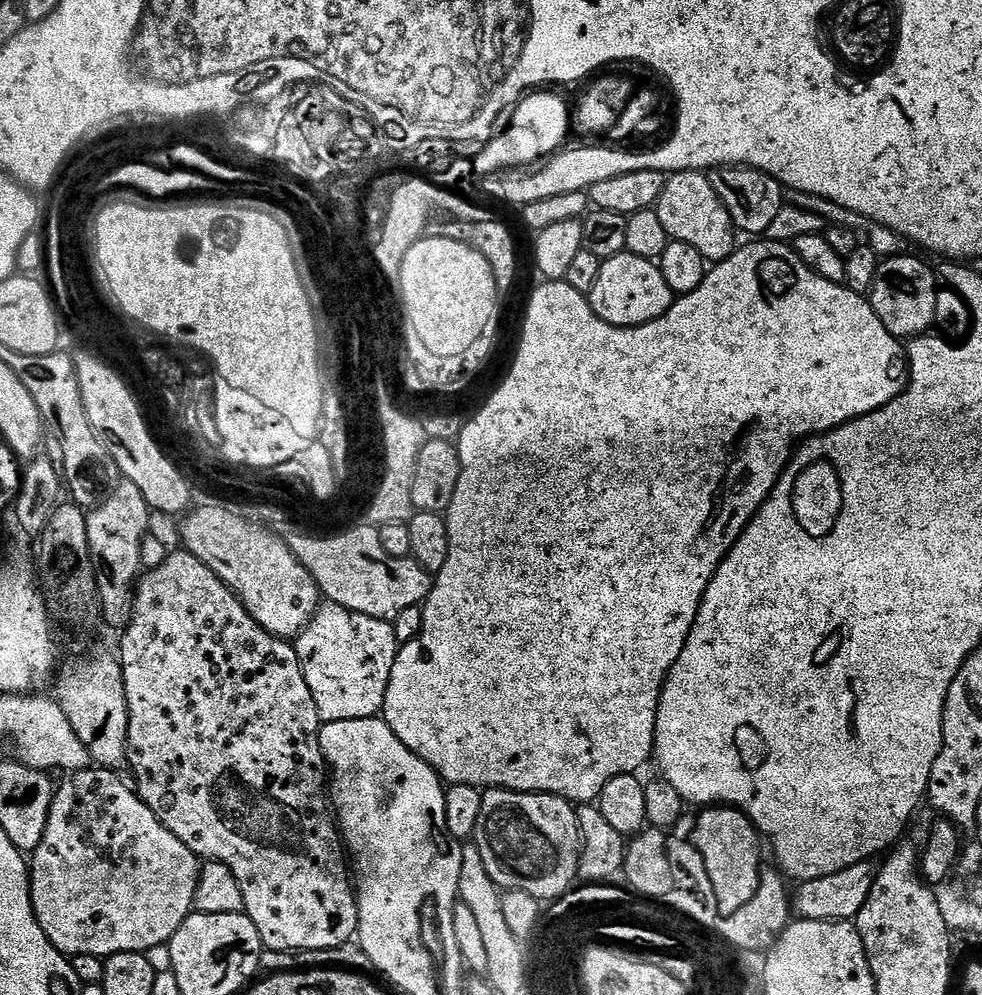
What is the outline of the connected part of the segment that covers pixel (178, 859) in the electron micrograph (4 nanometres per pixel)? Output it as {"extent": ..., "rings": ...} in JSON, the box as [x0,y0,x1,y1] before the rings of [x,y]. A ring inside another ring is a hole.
{"extent":[30,766,201,958],"rings":[[[89,766],[83,772],[73,772],[67,777],[64,785],[57,787],[52,796],[52,805],[49,808],[48,821],[46,822],[45,832],[42,834],[40,845],[30,856],[30,879],[32,882],[32,905],[34,914],[46,934],[46,938],[53,944],[59,952],[71,958],[90,954],[107,958],[119,952],[142,952],[151,953],[151,948],[167,945],[172,935],[179,930],[182,922],[191,916],[196,902],[196,883],[200,877],[201,861],[193,854],[185,844],[166,826],[156,815],[150,811],[139,796],[131,787],[120,784],[115,771],[101,768],[99,766]]]}

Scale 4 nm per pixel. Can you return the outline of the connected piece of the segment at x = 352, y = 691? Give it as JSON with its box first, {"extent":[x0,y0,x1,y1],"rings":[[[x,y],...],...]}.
{"extent":[294,602,398,721],"rings":[[[331,602],[317,607],[311,622],[295,637],[294,647],[312,695],[312,706],[321,721],[381,715],[390,670],[398,651],[398,639],[392,627],[389,621],[351,612]]]}

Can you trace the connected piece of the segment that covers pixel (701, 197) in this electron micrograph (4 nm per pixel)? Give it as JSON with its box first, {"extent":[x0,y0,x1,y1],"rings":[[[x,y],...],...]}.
{"extent":[654,172,738,261],"rings":[[[678,172],[669,175],[654,210],[658,218],[662,218],[662,226],[666,226],[669,237],[686,242],[686,246],[694,246],[694,250],[698,250],[698,254],[702,254],[705,261],[725,260],[738,247],[737,229],[726,206],[718,198],[718,194],[714,194],[714,186],[705,173]]]}

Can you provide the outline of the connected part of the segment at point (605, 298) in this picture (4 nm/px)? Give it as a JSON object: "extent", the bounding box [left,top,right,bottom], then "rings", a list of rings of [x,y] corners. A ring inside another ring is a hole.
{"extent":[587,250,674,328],"rings":[[[627,250],[601,263],[597,280],[587,297],[594,314],[616,328],[637,328],[640,324],[656,320],[665,316],[668,307],[674,303],[674,294],[666,278],[662,278],[659,263],[638,258]]]}

